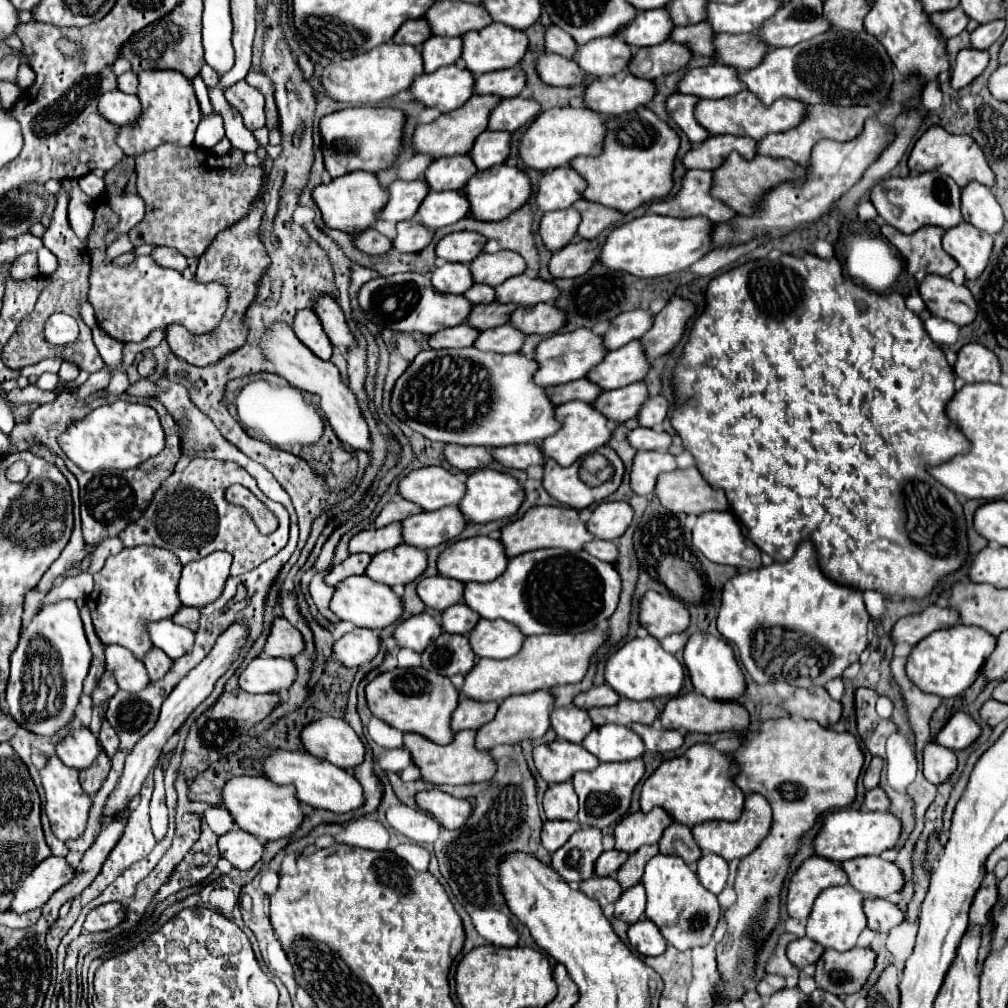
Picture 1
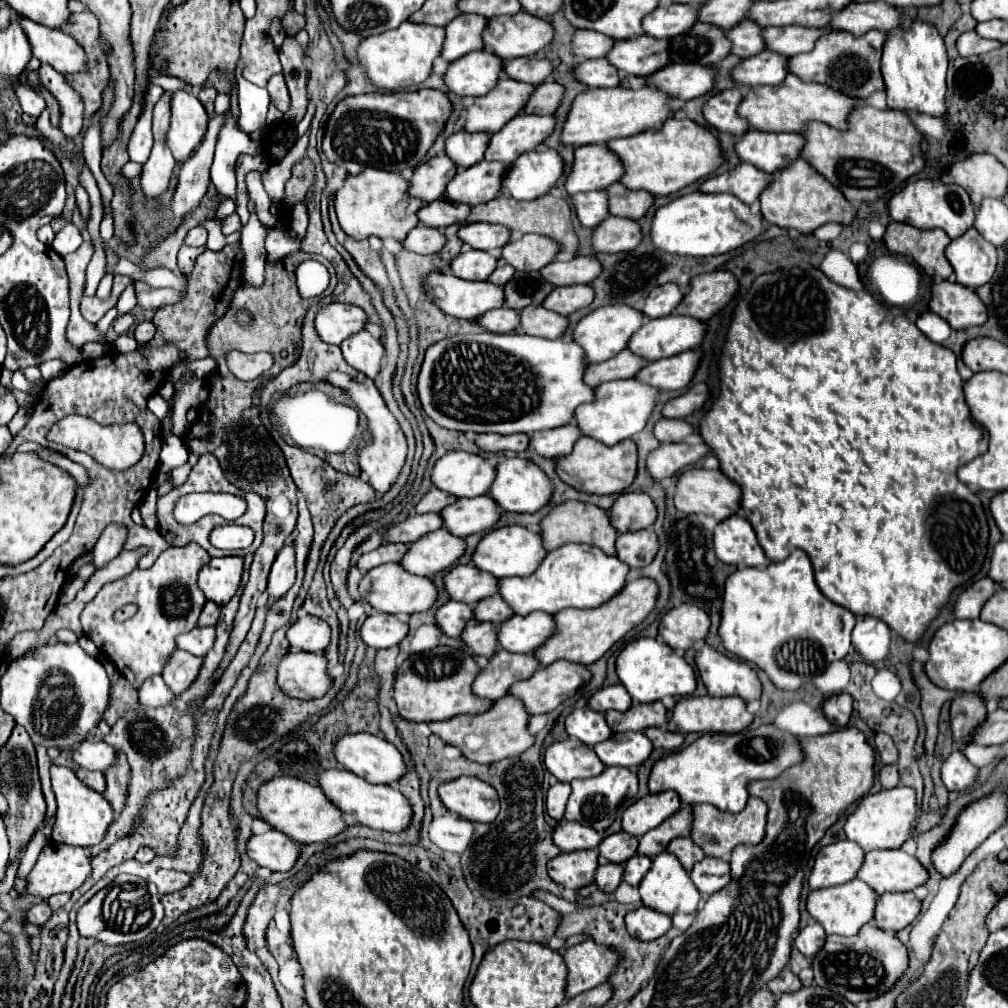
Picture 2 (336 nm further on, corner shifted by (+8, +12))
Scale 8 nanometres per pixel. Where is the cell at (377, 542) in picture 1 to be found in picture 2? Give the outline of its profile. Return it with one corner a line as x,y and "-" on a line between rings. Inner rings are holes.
429,513
429,515
413,515
405,523
395,525
387,529
387,541
399,541
399,543
415,543
423,535
437,531
443,527
443,519
439,513

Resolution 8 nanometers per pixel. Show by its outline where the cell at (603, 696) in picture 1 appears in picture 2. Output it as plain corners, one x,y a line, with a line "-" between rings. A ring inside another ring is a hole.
623,685
603,687
589,699
589,707
599,713
605,713
609,709
627,711
631,707
631,695
627,693
627,689

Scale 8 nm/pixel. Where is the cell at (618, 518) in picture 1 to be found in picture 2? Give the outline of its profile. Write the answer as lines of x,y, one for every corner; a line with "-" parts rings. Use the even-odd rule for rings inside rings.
623,493
609,511
611,523
619,533
647,529
657,519
657,507
647,493

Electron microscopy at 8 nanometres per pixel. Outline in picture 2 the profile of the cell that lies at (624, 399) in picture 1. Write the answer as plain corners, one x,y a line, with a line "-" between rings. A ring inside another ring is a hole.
693,349
667,359
651,361
637,373
637,379
649,385
655,385
657,389
663,389
663,391
683,389
693,379
699,367
701,355
703,355
701,349

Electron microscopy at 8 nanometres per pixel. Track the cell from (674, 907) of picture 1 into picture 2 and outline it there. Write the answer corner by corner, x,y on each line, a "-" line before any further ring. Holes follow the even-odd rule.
661,853
653,859
651,869
639,885
639,893
647,907
667,915
675,911
695,913
701,899
687,871
671,853

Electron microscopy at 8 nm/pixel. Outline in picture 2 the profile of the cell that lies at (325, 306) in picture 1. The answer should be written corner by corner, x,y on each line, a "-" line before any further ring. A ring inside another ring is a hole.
369,331
357,333
355,337
349,337
347,341
343,341
341,351
345,361
353,369
365,373
369,379
377,377
385,349
383,349
383,343
375,339

